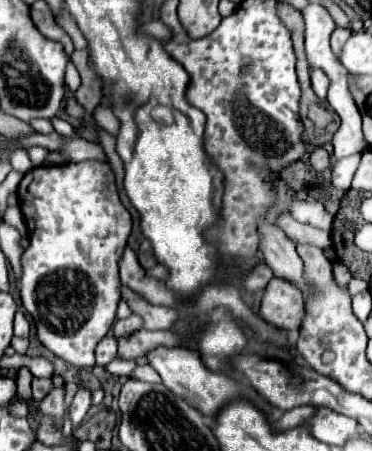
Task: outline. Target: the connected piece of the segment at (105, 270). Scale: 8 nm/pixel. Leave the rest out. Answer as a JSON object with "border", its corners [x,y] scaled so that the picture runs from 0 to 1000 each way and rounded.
{"border":[[[218,357],[94,370],[46,415],[78,548],[56,565],[56,667],[94,707],[105,756],[207,818],[255,809],[255,765],[309,712],[320,645],[315,579],[352,517],[352,477],[325,455],[293,361]]]}

